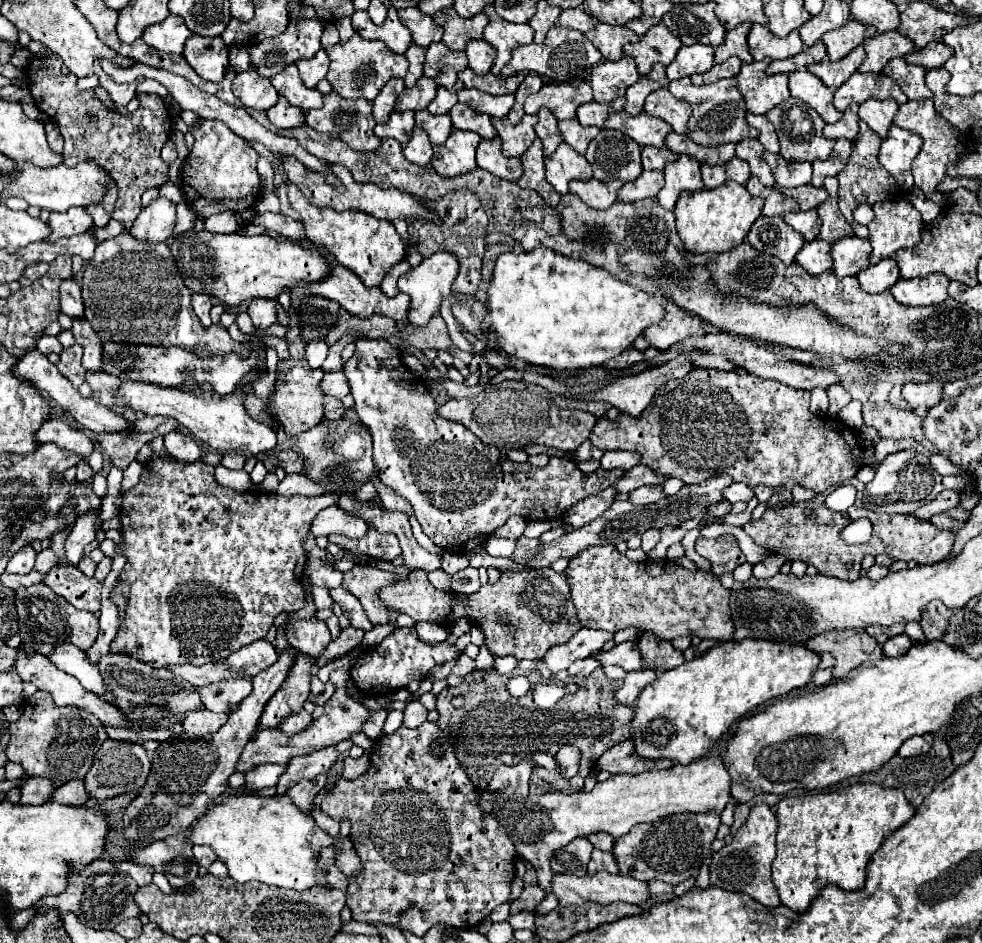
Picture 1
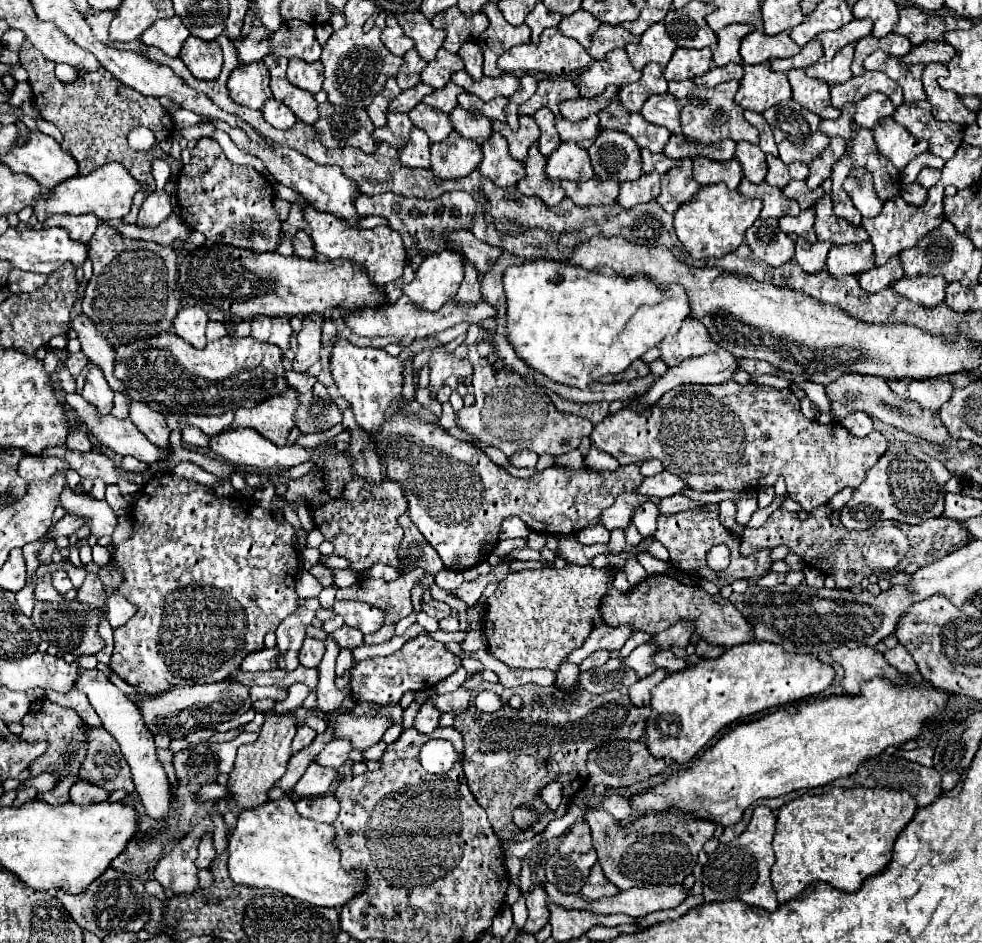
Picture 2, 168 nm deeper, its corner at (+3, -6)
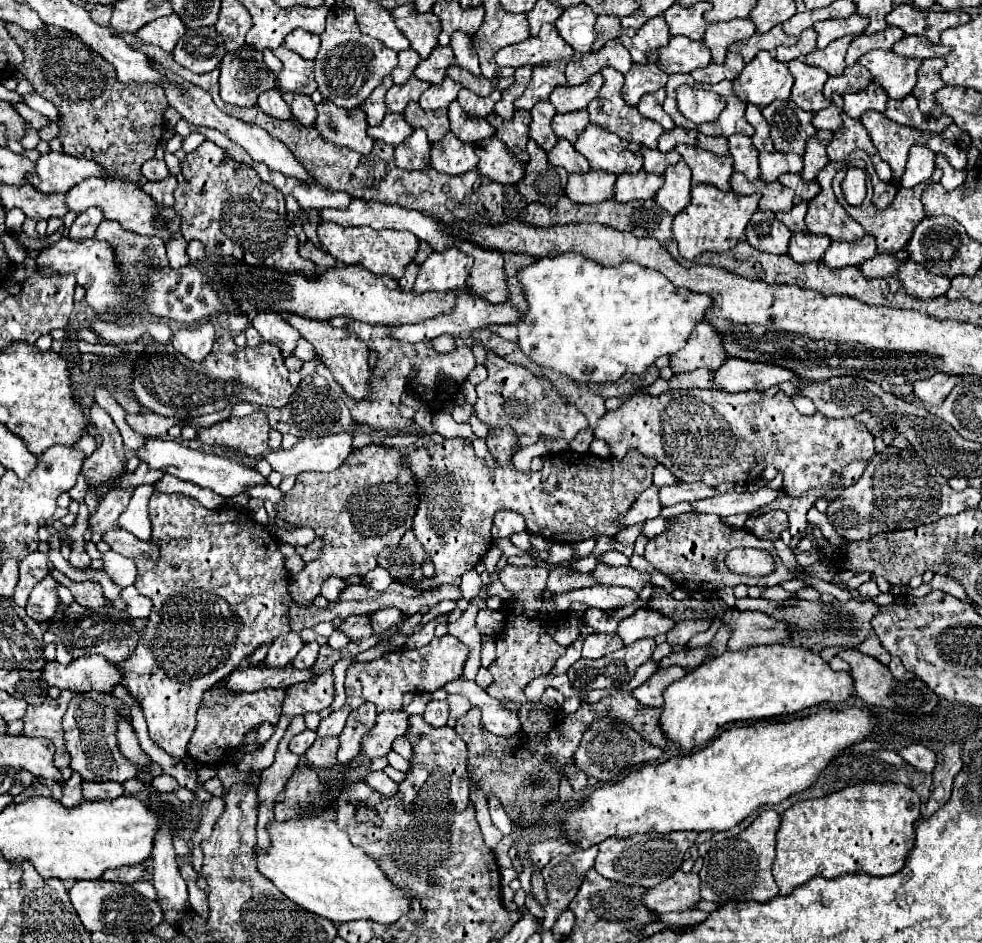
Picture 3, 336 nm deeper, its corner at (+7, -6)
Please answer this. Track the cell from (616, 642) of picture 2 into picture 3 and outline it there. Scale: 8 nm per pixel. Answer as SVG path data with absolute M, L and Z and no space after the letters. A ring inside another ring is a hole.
M639 608L635 614L621 620L617 634L625 640L625 644L633 644L635 640L641 640L641 638L655 638L659 634L667 634L669 628L673 626L675 622L663 616L661 612Z

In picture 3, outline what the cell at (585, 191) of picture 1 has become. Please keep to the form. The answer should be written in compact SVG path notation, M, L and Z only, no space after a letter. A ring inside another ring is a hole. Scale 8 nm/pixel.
M589 170L585 174L569 174L565 194L573 202L597 204L597 202L613 198L615 178L617 176L613 176L605 170Z

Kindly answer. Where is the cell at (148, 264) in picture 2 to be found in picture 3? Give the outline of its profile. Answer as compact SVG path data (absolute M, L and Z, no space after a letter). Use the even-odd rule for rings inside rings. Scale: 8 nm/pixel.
M105 220L101 228L97 228L95 238L109 240L113 248L117 248L117 260L125 264L125 268L133 268L133 264L169 264L165 256L165 242L157 236L141 236L129 230L123 230L121 224L113 220Z

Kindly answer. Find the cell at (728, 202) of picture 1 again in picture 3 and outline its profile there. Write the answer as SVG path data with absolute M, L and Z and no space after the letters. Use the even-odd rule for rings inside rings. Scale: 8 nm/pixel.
M697 184L691 188L691 204L679 212L673 220L673 234L679 244L679 254L685 260L693 260L695 256L703 252L725 252L733 248L749 224L753 212L757 210L757 204L761 200L761 194L741 196L735 192L719 192L711 184Z

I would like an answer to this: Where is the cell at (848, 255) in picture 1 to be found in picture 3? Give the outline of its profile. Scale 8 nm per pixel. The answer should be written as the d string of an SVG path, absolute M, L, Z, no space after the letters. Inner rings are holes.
M865 234L857 242L831 242L827 248L823 262L829 268L845 268L845 266L861 266L865 260L873 258L877 254L875 240L871 234Z

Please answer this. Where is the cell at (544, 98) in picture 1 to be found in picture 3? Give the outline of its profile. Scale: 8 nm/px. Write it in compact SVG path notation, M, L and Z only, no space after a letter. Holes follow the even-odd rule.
M533 66L531 82L521 94L521 98L515 100L515 108L531 110L537 102L549 100L549 94L553 92L555 84L567 84L563 72L559 72L553 66Z

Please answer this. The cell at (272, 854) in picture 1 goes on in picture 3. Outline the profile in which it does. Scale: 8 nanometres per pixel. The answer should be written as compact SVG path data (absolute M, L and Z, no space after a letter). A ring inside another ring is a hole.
M287 820L287 822L273 822L267 826L271 834L273 848L269 852L257 854L257 868L259 872L269 878L289 900L299 904L301 908L331 920L335 926L351 920L373 920L379 924L393 924L403 914L411 910L411 892L395 886L379 868L379 862L373 860L361 846L353 846L347 832L339 830L333 820Z

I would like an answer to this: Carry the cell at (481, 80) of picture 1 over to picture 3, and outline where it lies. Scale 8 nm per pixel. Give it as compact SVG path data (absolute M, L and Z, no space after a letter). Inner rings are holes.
M449 66L447 68L447 76L451 76L455 82L463 84L465 88L473 90L475 94L479 96L489 96L493 90L505 90L507 86L513 84L513 78L493 78L493 80L487 80L483 76L473 76L471 72L459 68L459 66Z

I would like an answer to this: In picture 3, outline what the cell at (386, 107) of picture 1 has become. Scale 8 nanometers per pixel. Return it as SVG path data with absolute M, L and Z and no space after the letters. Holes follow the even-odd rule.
M385 76L383 82L369 94L369 98L363 102L363 108L365 108L365 114L367 114L367 122L369 126L377 126L381 124L387 108L385 108L385 92L393 86L393 80L391 76Z

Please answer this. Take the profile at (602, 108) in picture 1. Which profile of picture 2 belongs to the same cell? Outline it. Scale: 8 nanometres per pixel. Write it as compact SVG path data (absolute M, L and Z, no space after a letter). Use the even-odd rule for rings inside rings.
M593 98L593 100L567 100L565 104L561 104L561 116L565 120L571 122L579 122L583 118L587 118L589 114L597 114L599 110L605 108L605 98Z

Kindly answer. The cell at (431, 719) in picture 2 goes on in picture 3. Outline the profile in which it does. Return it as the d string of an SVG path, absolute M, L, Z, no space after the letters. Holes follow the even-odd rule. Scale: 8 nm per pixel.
M431 700L423 712L423 718L433 726L445 726L447 718L449 718L449 704L439 702L439 700Z

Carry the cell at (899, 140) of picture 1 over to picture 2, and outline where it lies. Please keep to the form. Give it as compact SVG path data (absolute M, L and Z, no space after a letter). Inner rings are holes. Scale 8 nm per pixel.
M893 118L881 120L881 124L877 124L877 128L873 128L873 136L875 136L879 152L899 172L903 172L903 168L913 158L917 158L919 154L923 154L927 150L925 140L917 140L911 132L907 132L907 128L897 124Z

